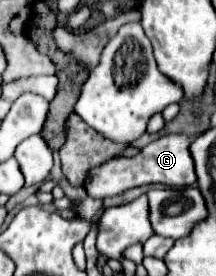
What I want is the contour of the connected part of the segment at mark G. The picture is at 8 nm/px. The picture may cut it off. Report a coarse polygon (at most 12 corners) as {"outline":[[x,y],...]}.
{"outline":[[164,134],[132,160],[92,170],[88,196],[196,182],[190,138]]}

